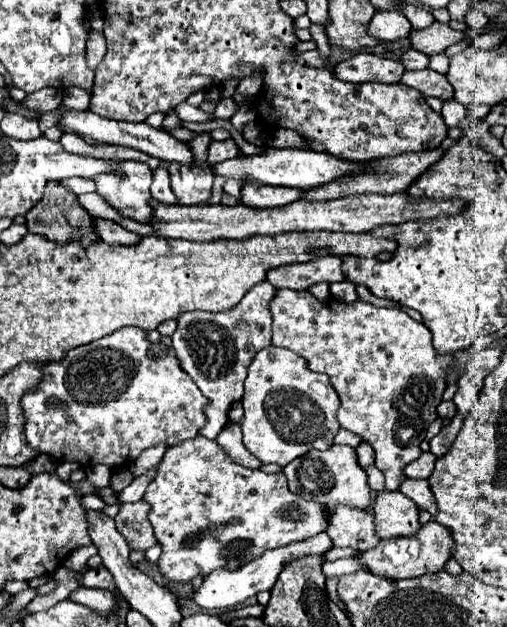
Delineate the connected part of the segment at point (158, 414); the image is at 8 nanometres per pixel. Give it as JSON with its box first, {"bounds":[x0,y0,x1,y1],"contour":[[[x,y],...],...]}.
{"bounds":[22,327,206,469],"contour":[[[134,327],[118,329],[88,345],[74,347],[58,363],[44,367],[44,379],[36,391],[22,399],[26,415],[26,437],[30,447],[52,455],[58,461],[78,461],[82,465],[108,465],[112,469],[128,467],[144,449],[158,443],[178,445],[198,435],[206,419],[202,407],[206,397],[196,383],[180,369],[172,339],[158,331],[138,331]]]}

